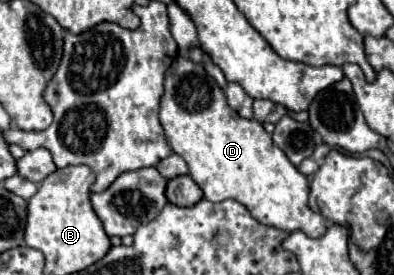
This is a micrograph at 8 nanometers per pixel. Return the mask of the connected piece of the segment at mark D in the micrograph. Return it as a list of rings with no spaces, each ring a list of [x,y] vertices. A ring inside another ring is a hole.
[[[177,57],[165,73],[165,95],[161,97],[159,121],[165,129],[165,137],[169,147],[181,155],[189,165],[191,179],[203,189],[205,199],[209,201],[225,201],[235,199],[243,203],[249,213],[261,221],[263,225],[271,225],[283,231],[303,231],[309,237],[325,235],[327,221],[323,215],[309,209],[309,179],[287,159],[287,155],[275,147],[271,135],[263,129],[257,119],[243,119],[237,111],[227,107],[227,97],[223,89],[217,85],[213,77],[209,77],[203,65],[193,63],[187,57]]]

